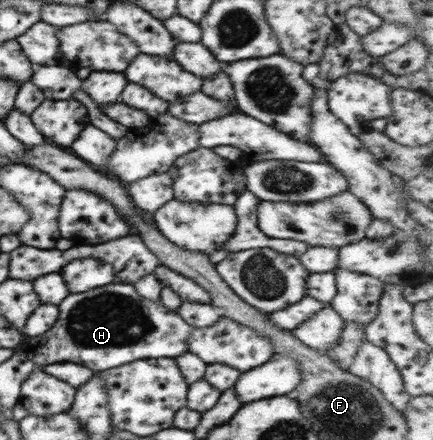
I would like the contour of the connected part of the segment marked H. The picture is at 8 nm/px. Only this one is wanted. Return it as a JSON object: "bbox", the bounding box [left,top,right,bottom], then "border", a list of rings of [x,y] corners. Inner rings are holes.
{"bbox":[36,283,196,372],"border":[[[132,283],[106,284],[90,292],[70,294],[58,308],[60,318],[52,330],[36,338],[36,364],[74,362],[100,372],[141,359],[175,358],[188,352],[186,342],[196,330],[159,300],[140,296]]]}

